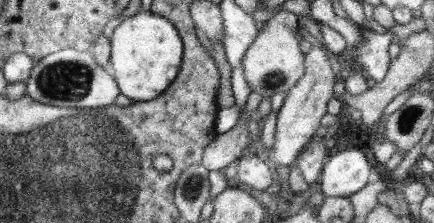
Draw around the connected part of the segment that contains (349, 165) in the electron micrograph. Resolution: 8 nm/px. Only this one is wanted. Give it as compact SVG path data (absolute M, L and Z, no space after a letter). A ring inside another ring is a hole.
M359 149L338 150L333 156L327 157L321 171L321 191L329 197L351 197L351 194L363 189L369 183L369 175L372 170L371 164L365 154Z

